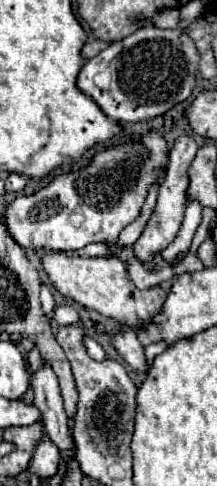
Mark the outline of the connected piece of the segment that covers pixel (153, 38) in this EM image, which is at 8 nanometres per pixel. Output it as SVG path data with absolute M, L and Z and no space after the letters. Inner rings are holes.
M141 27L129 37L111 43L107 49L103 49L97 57L89 59L77 79L77 85L83 93L93 97L97 105L105 111L105 115L113 121L149 121L157 115L167 113L177 103L183 103L189 99L195 81L197 81L197 69L199 69L199 51L195 43L187 37L183 29L157 29L157 27ZM101 75L105 75L105 85L99 83Z

